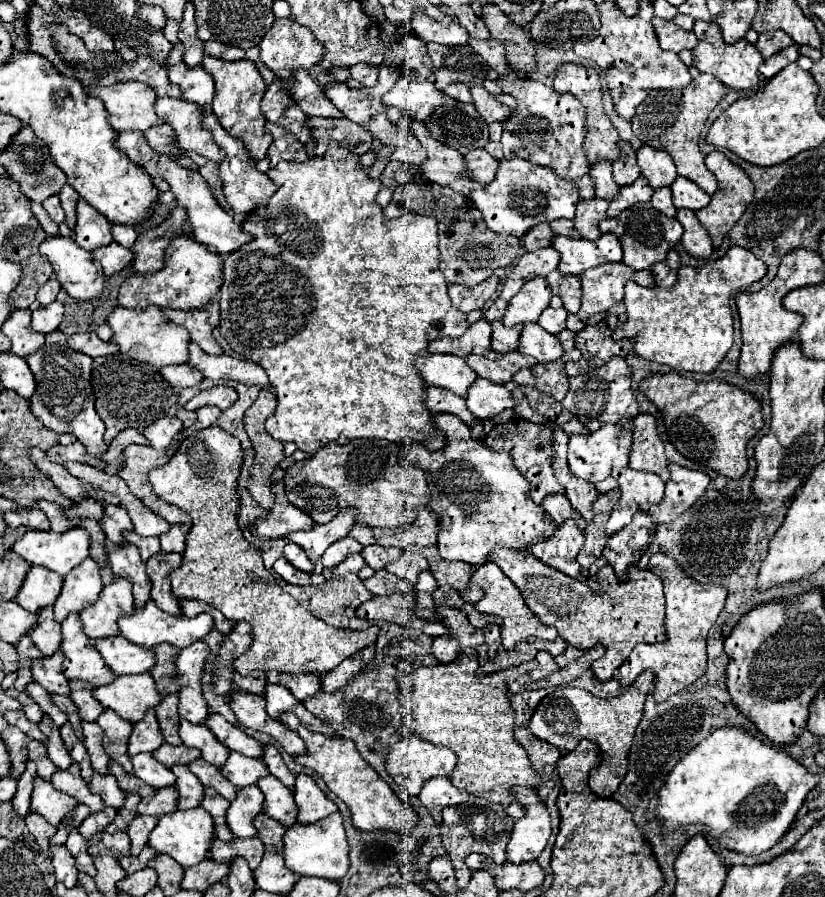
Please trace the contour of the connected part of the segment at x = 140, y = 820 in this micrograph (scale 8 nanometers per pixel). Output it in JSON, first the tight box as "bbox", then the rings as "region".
{"bbox":[128,817,158,855],"region":[[[134,817],[130,823],[128,823],[128,837],[130,837],[130,853],[136,855],[142,851],[142,847],[148,843],[148,835],[150,831],[156,827],[158,823],[158,817]]]}

